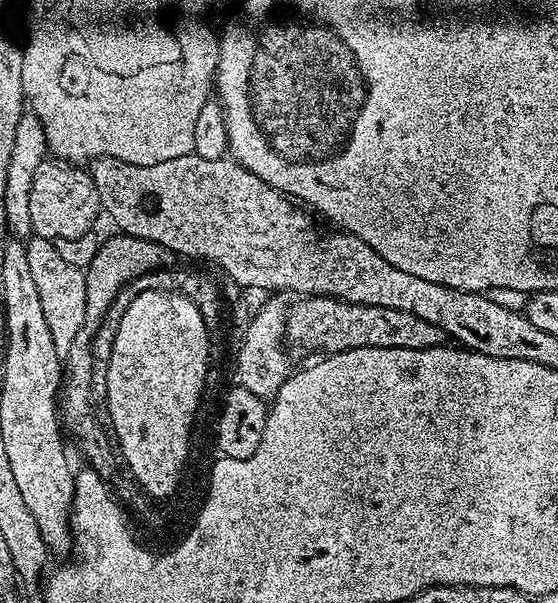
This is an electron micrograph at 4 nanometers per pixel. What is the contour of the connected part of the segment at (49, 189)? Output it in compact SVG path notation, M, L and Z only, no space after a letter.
M46 158L33 174L29 192L29 218L32 233L38 238L55 241L56 238L75 239L88 233L102 206L90 171L76 163Z

